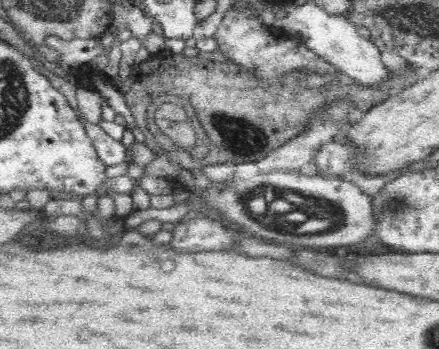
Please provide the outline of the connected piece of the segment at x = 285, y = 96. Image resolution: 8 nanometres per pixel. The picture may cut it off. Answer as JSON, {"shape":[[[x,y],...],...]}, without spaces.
{"shape":[[[164,49],[133,66],[129,78],[118,88],[130,108],[135,123],[146,135],[146,145],[158,149],[155,137],[148,131],[147,109],[158,95],[172,94],[188,98],[200,124],[207,133],[212,146],[206,158],[196,161],[192,170],[203,171],[206,167],[224,163],[252,163],[284,146],[296,136],[310,130],[312,121],[332,107],[332,103],[345,101],[358,113],[363,114],[380,104],[394,93],[406,89],[408,81],[418,79],[414,64],[404,62],[396,69],[388,69],[387,78],[374,85],[364,85],[354,78],[334,78],[323,86],[310,86],[304,81],[312,70],[292,68],[275,78],[256,78],[244,66],[236,62],[204,62],[196,57],[174,54]]]}

